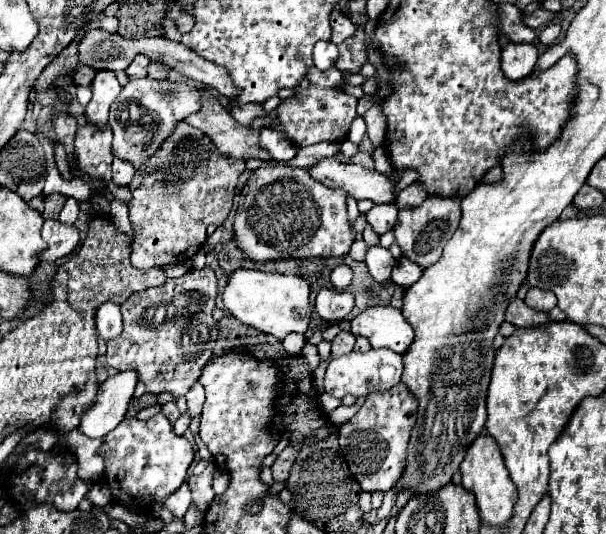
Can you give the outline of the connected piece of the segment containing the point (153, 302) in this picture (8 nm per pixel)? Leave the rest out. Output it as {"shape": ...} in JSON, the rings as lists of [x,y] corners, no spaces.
{"shape":[[[212,268],[190,270],[182,278],[170,278],[164,286],[134,292],[120,304],[124,330],[108,342],[106,362],[116,370],[138,370],[146,392],[170,392],[174,400],[186,396],[190,386],[200,378],[202,366],[212,356],[218,326],[212,318],[216,300],[216,276]]]}

